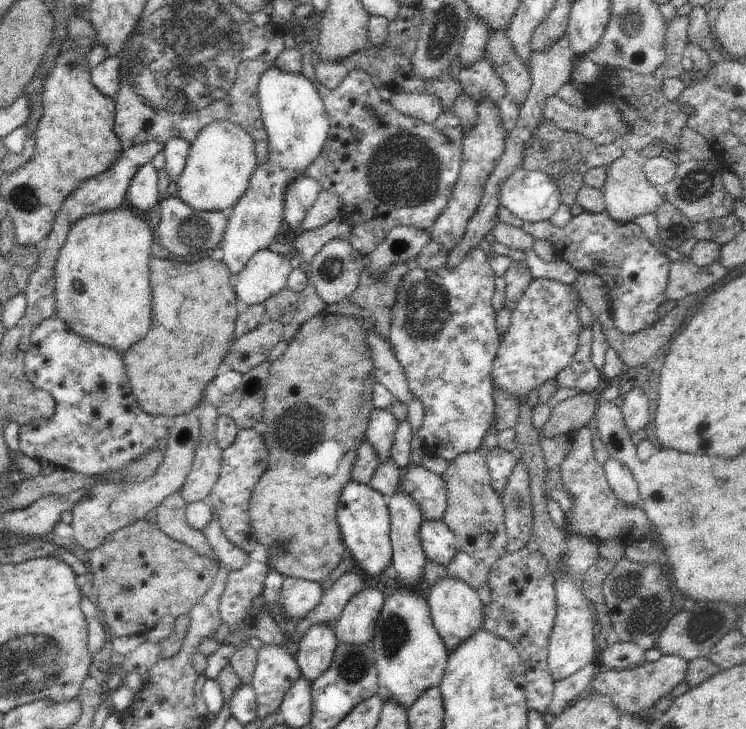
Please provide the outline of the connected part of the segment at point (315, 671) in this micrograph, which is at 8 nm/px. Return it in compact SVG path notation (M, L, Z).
M311 626L299 642L296 654L301 676L310 684L320 678L330 668L338 645L339 642L332 627Z

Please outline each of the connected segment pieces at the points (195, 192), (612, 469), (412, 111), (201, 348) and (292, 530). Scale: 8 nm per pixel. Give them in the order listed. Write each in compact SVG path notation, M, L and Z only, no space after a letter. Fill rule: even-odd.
M232 121L210 123L190 145L184 170L177 180L178 196L199 211L230 208L246 192L258 163L253 138L241 126Z
M609 457L604 466L605 477L616 498L631 507L641 506L639 486L632 471L619 460Z
M400 89L400 93L396 91L390 104L403 115L426 124L436 122L443 112L441 100L436 95L408 93L407 89Z
M209 255L189 265L152 256L149 266L152 326L146 338L132 346L124 356L125 369L134 397L145 413L155 417L177 417L197 411L206 386L218 376L216 370L236 339L234 329L239 313L236 311L237 294L233 289L234 276L222 261L215 261Z
M322 312L305 322L300 330L296 333L294 340L287 344L284 354L277 358L269 368L269 381L265 390L265 413L263 414L264 426L266 432L264 437L266 448L268 449L268 466L266 472L260 477L260 480L253 488L253 493L249 502L249 517L252 523L253 533L257 542L263 544L268 552L268 564L274 567L280 574L285 577L296 577L308 579L309 581L319 581L326 575L330 575L340 560L345 550L342 540L342 533L337 521L337 504L346 488L351 481L351 472L357 459L357 452L362 443L366 440L366 429L369 425L371 412L373 408L373 386L376 384L375 368L371 357L371 346L367 343L367 332L370 323L366 323L363 318L356 316L347 316Z

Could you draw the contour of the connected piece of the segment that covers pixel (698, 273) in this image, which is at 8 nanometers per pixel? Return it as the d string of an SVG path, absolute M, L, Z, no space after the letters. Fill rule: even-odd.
M691 260L672 262L669 270L666 298L678 302L690 295L699 295L722 278L728 276L728 270L718 260L713 265L700 268Z

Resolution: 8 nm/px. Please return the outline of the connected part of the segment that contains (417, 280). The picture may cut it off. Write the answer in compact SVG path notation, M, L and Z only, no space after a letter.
M478 246L463 258L454 271L446 266L436 272L425 271L420 267L410 271L403 278L391 310L388 344L392 344L391 350L404 369L412 393L426 410L417 435L432 455L448 462L459 454L481 448L492 426L495 402L491 374L501 342L501 336L496 331L496 312L492 308L495 278L487 253Z

